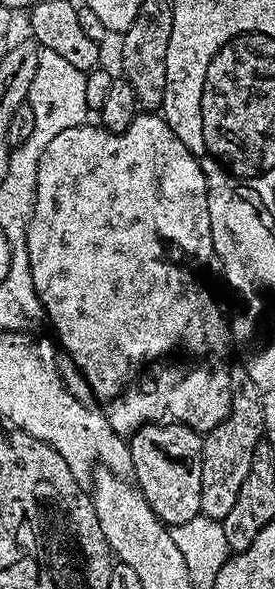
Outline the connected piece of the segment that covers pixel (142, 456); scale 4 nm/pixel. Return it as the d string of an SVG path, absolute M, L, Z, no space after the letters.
M146 423L130 436L131 471L133 482L145 497L149 509L168 528L185 525L201 513L201 453L203 452L203 435L183 423Z

